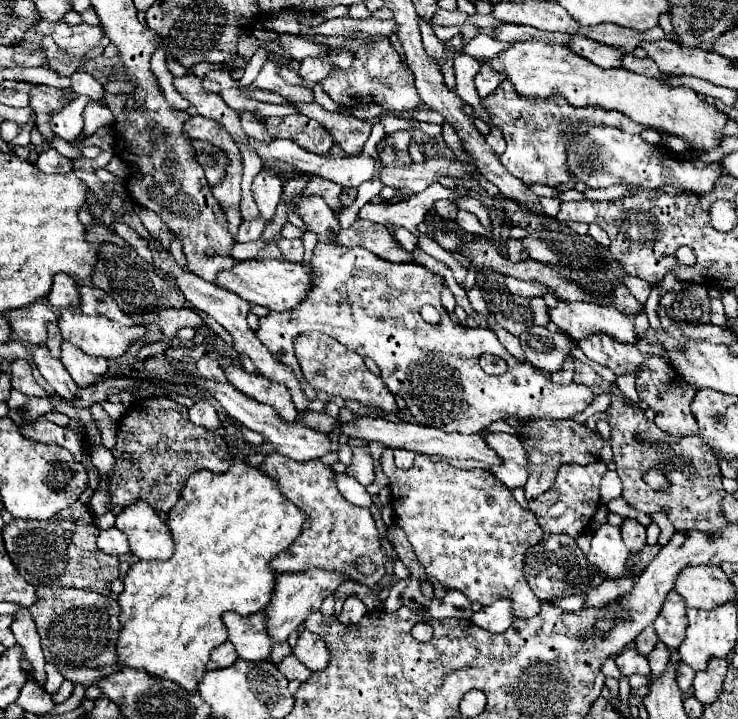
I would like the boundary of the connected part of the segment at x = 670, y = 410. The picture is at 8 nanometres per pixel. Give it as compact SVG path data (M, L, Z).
M603 333L589 335L589 337L581 339L577 345L591 361L609 367L615 375L629 375L629 373L635 375L639 399L645 401L655 411L657 427L661 427L663 431L667 431L671 435L679 435L679 437L697 433L697 421L691 413L691 401L693 401L697 389L691 383L683 381L683 377L679 377L679 373L671 367L671 363L665 361L661 355L641 353L633 343L619 343L613 337L607 337Z

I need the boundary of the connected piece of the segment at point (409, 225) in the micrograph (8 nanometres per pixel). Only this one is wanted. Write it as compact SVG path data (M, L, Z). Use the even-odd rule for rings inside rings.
M433 183L431 187L427 187L423 193L409 197L407 201L401 203L393 203L389 207L385 205L375 205L375 203L367 203L363 209L359 209L359 219L371 219L383 225L393 225L397 227L405 227L407 231L411 231L413 235L423 236L419 233L417 225L425 221L425 213L433 209L433 203L439 199L453 199L453 191L445 189L439 183Z

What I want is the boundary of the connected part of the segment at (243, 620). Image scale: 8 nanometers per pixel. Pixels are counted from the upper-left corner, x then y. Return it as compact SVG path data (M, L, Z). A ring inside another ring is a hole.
M223 613L223 623L229 631L229 641L235 645L241 659L247 661L263 661L269 659L273 641L267 633L267 615L239 615L239 613Z

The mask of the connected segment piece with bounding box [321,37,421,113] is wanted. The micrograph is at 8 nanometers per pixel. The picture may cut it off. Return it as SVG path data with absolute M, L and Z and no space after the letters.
M381 37L377 39L379 45L357 45L357 43L347 43L347 49L351 49L355 53L355 61L349 69L341 71L341 69L333 69L325 83L321 83L323 91L337 103L345 105L345 107L355 107L359 103L377 103L383 105L385 111L391 113L401 113L401 111L409 111L415 109L421 101L419 101L419 93L413 85L413 73L403 65L399 53L393 49L391 41Z

